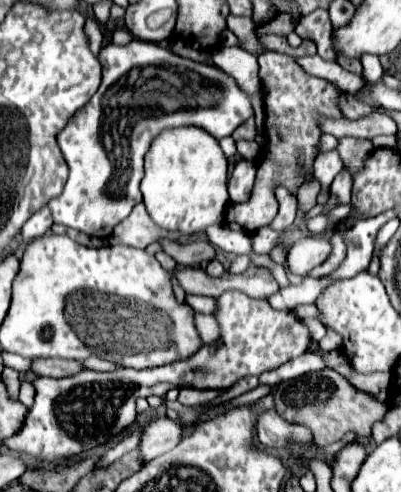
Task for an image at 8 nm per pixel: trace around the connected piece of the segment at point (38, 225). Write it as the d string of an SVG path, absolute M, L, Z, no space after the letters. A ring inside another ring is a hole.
M42 207L38 213L34 213L22 227L22 239L24 241L32 241L36 237L42 237L44 233L50 231L52 227L52 213L48 207Z

